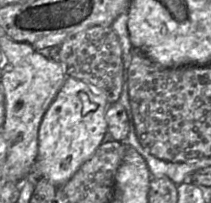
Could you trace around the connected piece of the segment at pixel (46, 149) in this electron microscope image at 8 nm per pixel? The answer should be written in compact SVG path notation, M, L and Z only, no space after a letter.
M68 76L45 112L38 131L37 162L42 177L56 187L65 184L103 143L109 104L96 87Z

